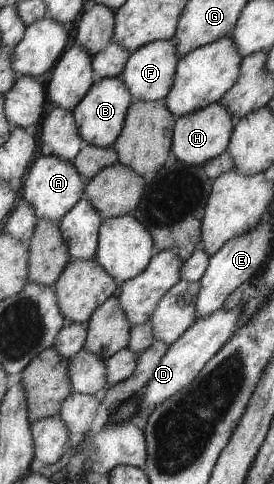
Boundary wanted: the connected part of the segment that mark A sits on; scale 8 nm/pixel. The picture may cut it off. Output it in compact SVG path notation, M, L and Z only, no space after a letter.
M43 154L33 162L27 181L22 186L22 193L27 203L35 207L39 218L60 221L85 197L87 184L88 181L85 181L85 177L81 177L73 161Z

